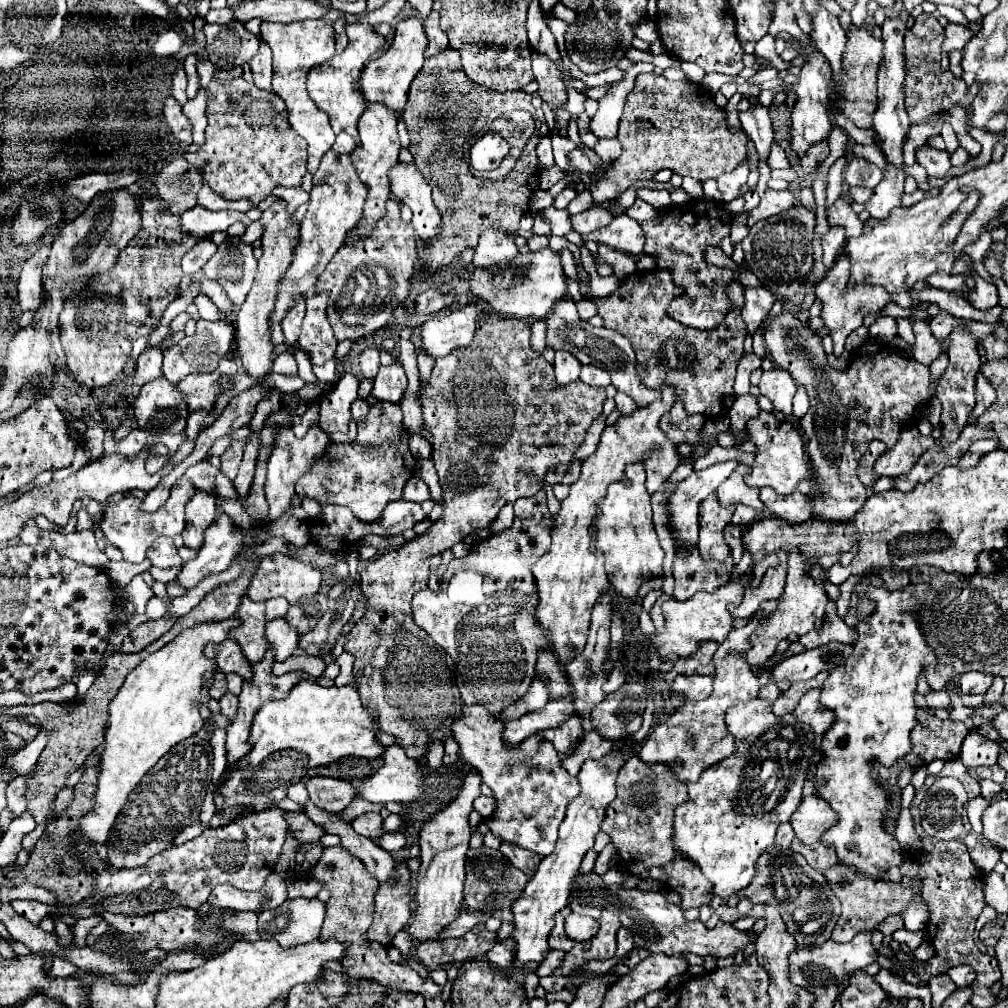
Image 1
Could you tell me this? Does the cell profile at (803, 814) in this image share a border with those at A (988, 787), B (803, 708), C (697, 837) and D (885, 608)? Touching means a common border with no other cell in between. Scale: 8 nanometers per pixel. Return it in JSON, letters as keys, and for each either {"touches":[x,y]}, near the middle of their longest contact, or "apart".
{"A":"apart","B":"apart","C":{"touches":[797,807]},"D":{"touches":[834,811]}}

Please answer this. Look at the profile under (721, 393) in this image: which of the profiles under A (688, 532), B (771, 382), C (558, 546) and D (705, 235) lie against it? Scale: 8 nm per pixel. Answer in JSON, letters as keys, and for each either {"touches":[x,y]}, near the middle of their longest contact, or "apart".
{"A":"apart","B":"apart","C":{"touches":[672,385]},"D":{"touches":[698,327]}}

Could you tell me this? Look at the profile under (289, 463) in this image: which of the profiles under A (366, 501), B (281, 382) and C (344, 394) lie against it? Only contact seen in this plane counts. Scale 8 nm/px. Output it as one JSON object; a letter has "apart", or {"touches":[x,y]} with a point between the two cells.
{"A":{"touches":[310,469]},"B":"apart","C":{"touches":[322,428]}}

